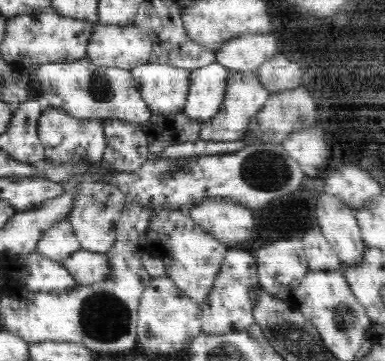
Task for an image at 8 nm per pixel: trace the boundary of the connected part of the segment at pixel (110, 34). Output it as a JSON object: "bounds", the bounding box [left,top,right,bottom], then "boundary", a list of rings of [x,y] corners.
{"bounds":[86,22,152,70],"boundary":[[[98,22],[93,29],[86,56],[94,64],[131,70],[149,62],[152,43],[140,27]]]}

